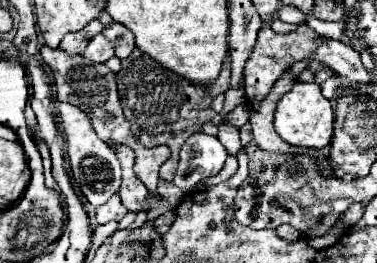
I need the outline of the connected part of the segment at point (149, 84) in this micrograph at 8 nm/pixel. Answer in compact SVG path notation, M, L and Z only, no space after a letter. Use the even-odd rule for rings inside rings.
M137 48L133 50L133 54L129 58L121 60L121 64L123 64L123 68L117 74L117 86L119 86L123 112L125 112L127 120L131 122L131 132L143 146L165 144L171 148L171 158L163 164L159 176L163 180L173 180L173 174L175 174L177 162L179 162L179 150L185 144L185 140L191 134L201 132L201 126L205 122L221 124L221 120L223 120L223 116L211 108L211 100L229 88L231 58L227 54L219 78L213 84L205 84L205 86L187 82L185 78L163 68L159 62L155 62L153 58L149 58L147 54L143 54Z

